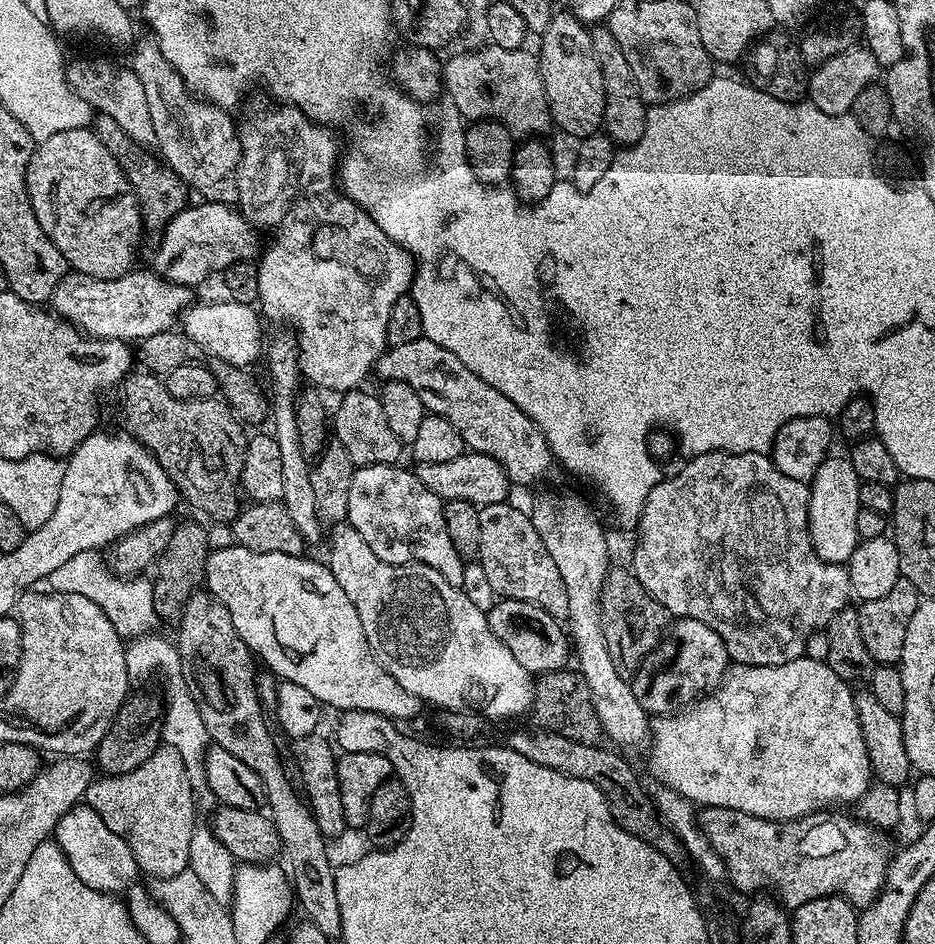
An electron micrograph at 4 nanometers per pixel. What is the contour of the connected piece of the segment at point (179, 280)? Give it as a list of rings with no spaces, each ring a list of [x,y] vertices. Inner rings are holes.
[[[207,203],[184,207],[167,225],[165,225],[160,237],[160,249],[156,252],[155,267],[173,283],[185,286],[197,286],[207,278],[211,272],[223,273],[224,269],[236,260],[243,260],[249,254],[252,244],[252,228],[236,212],[231,212],[227,203]]]

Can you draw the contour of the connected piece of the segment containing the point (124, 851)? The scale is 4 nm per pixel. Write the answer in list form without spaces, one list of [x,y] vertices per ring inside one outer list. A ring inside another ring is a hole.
[[[77,803],[69,809],[56,824],[54,833],[56,844],[67,856],[76,877],[91,888],[99,888],[109,894],[120,894],[120,891],[135,878],[138,873],[136,858],[130,846],[87,803]]]

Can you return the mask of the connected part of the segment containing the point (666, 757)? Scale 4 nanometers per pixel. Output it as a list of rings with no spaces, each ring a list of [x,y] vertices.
[[[805,654],[796,660],[774,666],[733,663],[730,671],[720,681],[715,691],[705,695],[699,701],[701,704],[697,708],[688,708],[685,712],[680,713],[677,711],[675,714],[668,714],[657,719],[660,721],[657,724],[655,721],[650,732],[651,744],[653,743],[652,772],[660,779],[657,781],[663,787],[672,788],[697,805],[710,808],[734,808],[742,810],[746,814],[754,814],[758,818],[777,822],[811,817],[813,815],[811,812],[815,808],[822,807],[824,800],[841,800],[844,804],[850,803],[851,800],[859,801],[869,791],[868,783],[872,780],[872,772],[874,773],[874,761],[870,755],[868,743],[862,736],[862,726],[858,722],[858,714],[854,710],[853,689],[850,690],[844,685],[844,680],[840,677],[843,675],[837,669],[823,659],[820,660],[815,660],[811,654]]]

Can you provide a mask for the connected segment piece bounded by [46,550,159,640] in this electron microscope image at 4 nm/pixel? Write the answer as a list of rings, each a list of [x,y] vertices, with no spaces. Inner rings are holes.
[[[83,551],[67,560],[46,578],[53,591],[82,594],[110,618],[110,622],[118,630],[121,639],[131,640],[153,631],[158,624],[156,599],[153,598],[151,581],[128,582],[110,572],[97,551]]]

